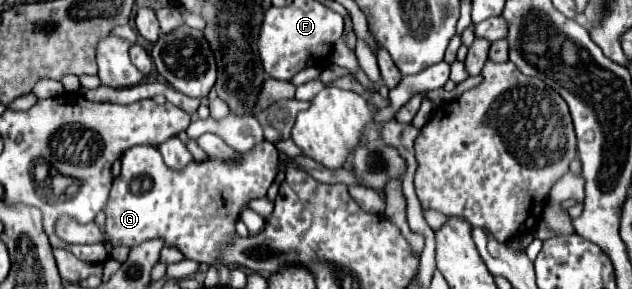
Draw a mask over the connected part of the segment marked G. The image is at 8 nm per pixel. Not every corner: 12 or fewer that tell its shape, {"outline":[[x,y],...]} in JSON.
{"outline":[[132,146],[102,230],[61,216],[71,244],[166,238],[214,264],[248,200],[266,196],[278,150],[230,166],[166,168]]}

